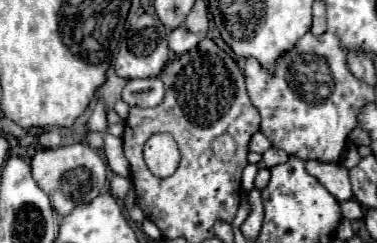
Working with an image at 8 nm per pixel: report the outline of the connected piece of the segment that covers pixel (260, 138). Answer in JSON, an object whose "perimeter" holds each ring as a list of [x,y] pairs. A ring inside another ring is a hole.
{"perimeter":[[[255,132],[253,134],[253,138],[251,138],[251,146],[249,146],[253,152],[259,152],[259,154],[263,154],[265,150],[269,150],[271,148],[271,142],[267,140],[267,136],[263,134],[263,132]]]}

